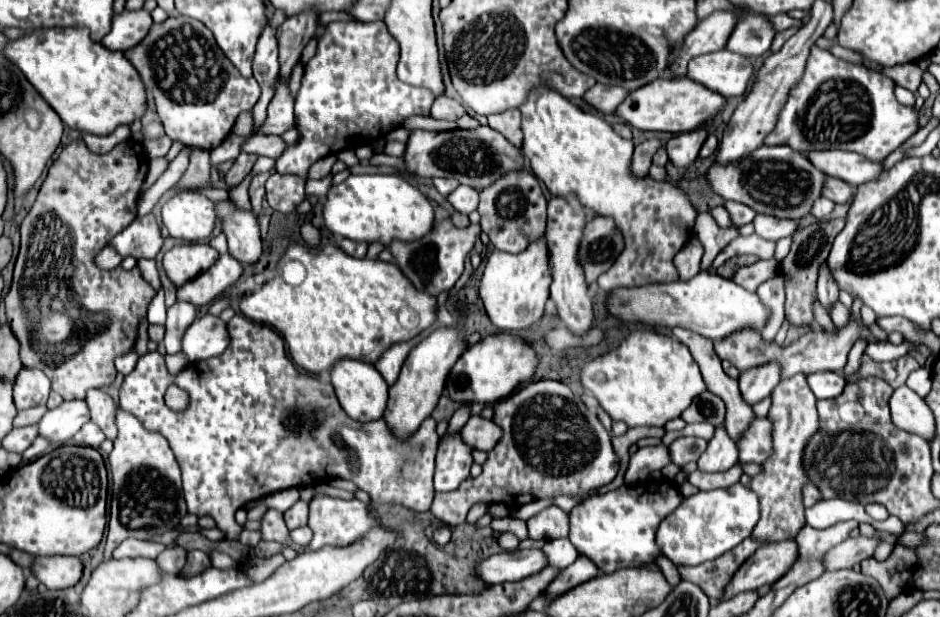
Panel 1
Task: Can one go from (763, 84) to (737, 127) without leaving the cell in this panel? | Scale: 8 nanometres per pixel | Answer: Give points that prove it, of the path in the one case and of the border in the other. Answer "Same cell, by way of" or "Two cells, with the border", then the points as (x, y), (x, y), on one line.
Same cell, by way of (750, 106)

